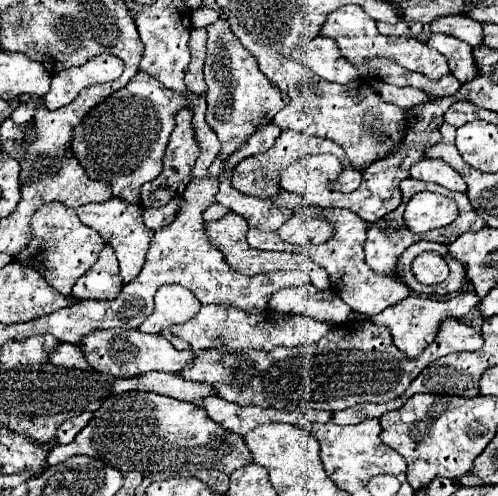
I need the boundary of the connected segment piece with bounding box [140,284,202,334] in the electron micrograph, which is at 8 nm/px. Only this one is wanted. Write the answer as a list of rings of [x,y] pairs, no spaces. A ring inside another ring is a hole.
[[[168,284],[158,288],[156,292],[156,304],[154,304],[154,314],[150,318],[150,324],[142,324],[142,332],[154,332],[160,334],[172,324],[184,324],[192,320],[202,304],[198,302],[196,296],[190,294],[180,284]]]

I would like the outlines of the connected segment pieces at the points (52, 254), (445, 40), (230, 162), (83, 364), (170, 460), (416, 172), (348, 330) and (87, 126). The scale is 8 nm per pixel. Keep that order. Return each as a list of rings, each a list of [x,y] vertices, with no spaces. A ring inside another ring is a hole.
[[[48,202],[34,212],[32,240],[14,256],[14,260],[38,270],[52,288],[56,288],[64,298],[70,298],[74,282],[96,262],[102,248],[102,236],[96,230],[84,226],[78,220],[74,208],[64,206],[62,202]]]
[[[430,34],[426,44],[430,48],[436,48],[440,54],[444,54],[448,58],[448,66],[450,72],[460,80],[460,82],[468,82],[472,80],[472,76],[476,76],[476,64],[472,58],[472,46],[448,36],[448,34]]]
[[[268,124],[268,126],[260,126],[260,130],[256,130],[256,134],[252,134],[252,138],[248,138],[248,142],[236,152],[232,154],[232,158],[226,160],[228,168],[234,168],[242,158],[246,156],[254,156],[260,152],[266,152],[274,140],[280,136],[280,128],[276,124]]]
[[[60,342],[54,352],[48,354],[48,360],[56,366],[64,366],[64,368],[80,368],[80,370],[92,370],[84,358],[84,354],[78,350],[76,344],[68,344],[68,342]]]
[[[124,392],[104,400],[102,406],[94,412],[92,422],[88,422],[88,426],[84,426],[84,430],[80,430],[80,434],[70,444],[54,444],[46,452],[46,468],[60,464],[74,454],[88,454],[100,458],[104,462],[110,462],[110,466],[116,466],[122,472],[140,470],[144,474],[152,474],[152,472],[196,474],[198,470],[204,468],[214,468],[224,474],[232,474],[236,468],[242,468],[252,462],[252,452],[248,450],[244,438],[238,434],[228,434],[226,430],[216,426],[216,422],[212,422],[200,406],[154,392]]]
[[[422,158],[420,162],[416,162],[416,166],[412,166],[410,176],[416,180],[440,184],[454,192],[466,192],[466,182],[462,180],[462,176],[442,158]]]
[[[448,320],[444,326],[440,326],[440,334],[436,340],[422,352],[418,358],[408,358],[402,350],[398,350],[390,338],[388,328],[376,326],[372,322],[344,322],[338,324],[332,334],[324,336],[318,344],[306,344],[298,348],[274,348],[270,352],[264,350],[240,350],[232,354],[218,354],[216,350],[198,350],[196,358],[182,370],[178,376],[192,382],[206,382],[212,384],[216,390],[216,396],[248,406],[256,404],[262,408],[276,408],[276,410],[298,410],[298,408],[316,408],[316,410],[344,410],[360,402],[386,402],[394,400],[404,394],[404,390],[410,386],[410,382],[426,368],[432,360],[452,354],[452,352],[476,352],[482,348],[482,334],[478,334],[472,326],[460,322],[460,320]]]
[[[140,70],[124,88],[86,114],[84,122],[76,126],[72,148],[90,178],[112,184],[114,196],[138,204],[140,186],[160,174],[162,156],[174,130],[174,118],[188,104],[184,94],[168,90],[162,82]]]

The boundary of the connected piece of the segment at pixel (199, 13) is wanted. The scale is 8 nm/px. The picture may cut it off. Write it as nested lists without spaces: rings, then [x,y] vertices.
[[[198,8],[198,10],[192,12],[190,18],[192,18],[194,28],[206,28],[212,22],[216,22],[216,18],[220,18],[220,14],[216,10],[212,10],[212,8]]]

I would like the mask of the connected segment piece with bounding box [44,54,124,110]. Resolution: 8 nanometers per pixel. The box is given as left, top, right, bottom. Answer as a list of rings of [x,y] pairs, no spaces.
[[[100,54],[96,58],[90,58],[82,66],[64,68],[52,74],[50,89],[44,96],[46,108],[48,110],[62,108],[70,104],[80,94],[80,90],[92,84],[112,82],[122,74],[122,70],[124,70],[124,64],[120,62],[120,58],[110,54]]]

